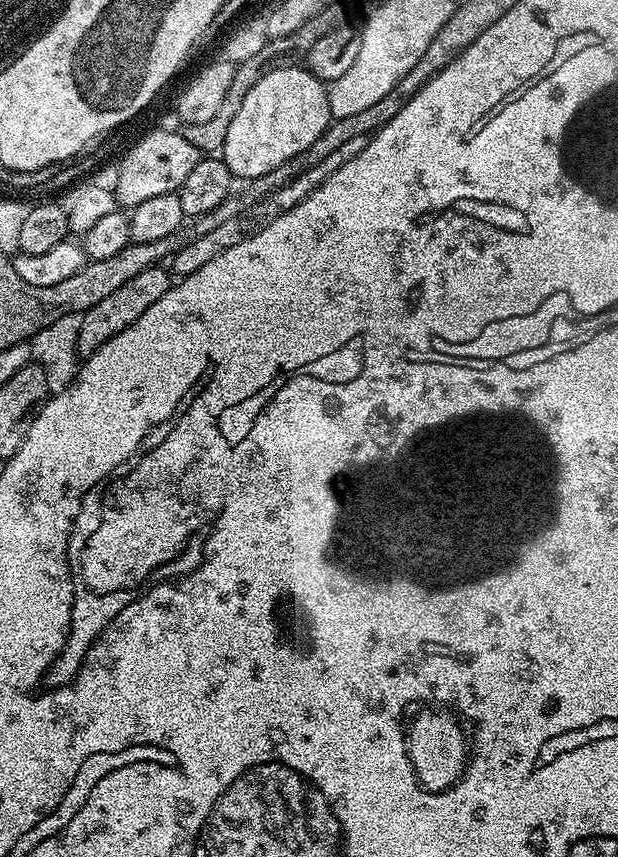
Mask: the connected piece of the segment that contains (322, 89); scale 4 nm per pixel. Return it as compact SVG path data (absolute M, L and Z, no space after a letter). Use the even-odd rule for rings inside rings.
M304 66L273 68L242 98L222 149L222 159L233 177L247 182L270 174L282 162L308 151L308 147L328 129L334 117L328 102L325 81Z

